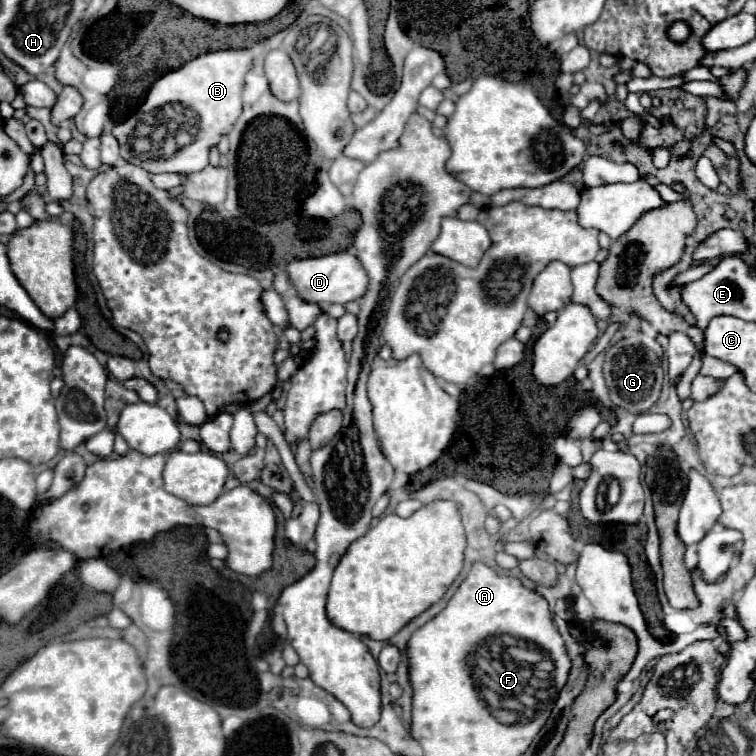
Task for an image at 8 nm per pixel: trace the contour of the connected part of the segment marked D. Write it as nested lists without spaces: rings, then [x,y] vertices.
[[[332,253],[324,257],[314,257],[314,259],[296,259],[286,265],[288,281],[296,289],[296,293],[308,301],[308,303],[348,303],[354,299],[360,299],[366,291],[368,285],[368,275],[360,261],[350,253]]]

